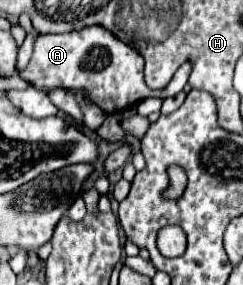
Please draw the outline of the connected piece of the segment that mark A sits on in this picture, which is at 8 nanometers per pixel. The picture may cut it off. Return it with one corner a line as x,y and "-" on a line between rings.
88,26
68,34
46,34
38,36
34,46
34,56
28,66
20,70
20,78
30,82
36,90
52,92
56,88
62,90
86,90
90,100
102,108
106,114
122,112
126,106
134,106
144,98
168,98
178,92
188,82
192,66
182,64
172,76
170,84
162,90
152,90
144,82
144,60
132,48
120,42
114,34
100,26

